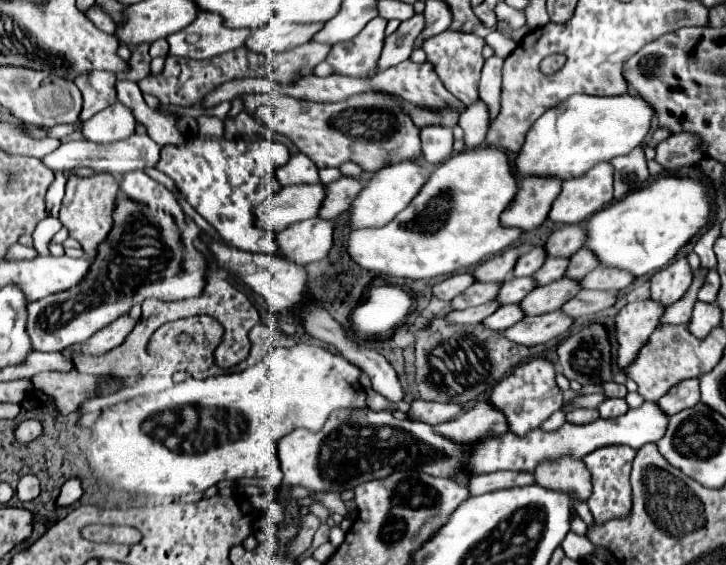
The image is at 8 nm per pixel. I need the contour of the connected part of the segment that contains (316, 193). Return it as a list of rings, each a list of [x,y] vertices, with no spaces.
[[[301,184],[285,186],[273,198],[257,206],[257,226],[261,230],[283,230],[295,222],[317,216],[321,202],[325,200],[325,184]]]

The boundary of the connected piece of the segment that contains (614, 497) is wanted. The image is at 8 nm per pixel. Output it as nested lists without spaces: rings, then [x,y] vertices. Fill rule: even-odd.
[[[605,446],[605,450],[593,450],[589,458],[583,458],[587,468],[593,474],[593,494],[589,496],[589,510],[597,524],[603,524],[613,518],[625,518],[631,510],[631,462],[635,458],[635,450],[629,450],[629,446]]]

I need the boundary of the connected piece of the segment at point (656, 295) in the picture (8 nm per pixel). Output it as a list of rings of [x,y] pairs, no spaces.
[[[679,258],[661,272],[651,276],[651,300],[659,302],[661,306],[671,306],[673,302],[681,300],[685,290],[691,286],[691,270],[687,258]]]

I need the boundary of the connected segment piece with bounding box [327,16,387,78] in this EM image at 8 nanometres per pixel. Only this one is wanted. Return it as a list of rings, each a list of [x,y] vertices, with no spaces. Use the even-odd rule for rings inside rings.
[[[377,16],[361,30],[361,34],[357,34],[357,38],[351,38],[349,42],[337,42],[327,56],[327,62],[333,66],[333,70],[353,78],[373,76],[383,50],[385,24],[387,20]]]

